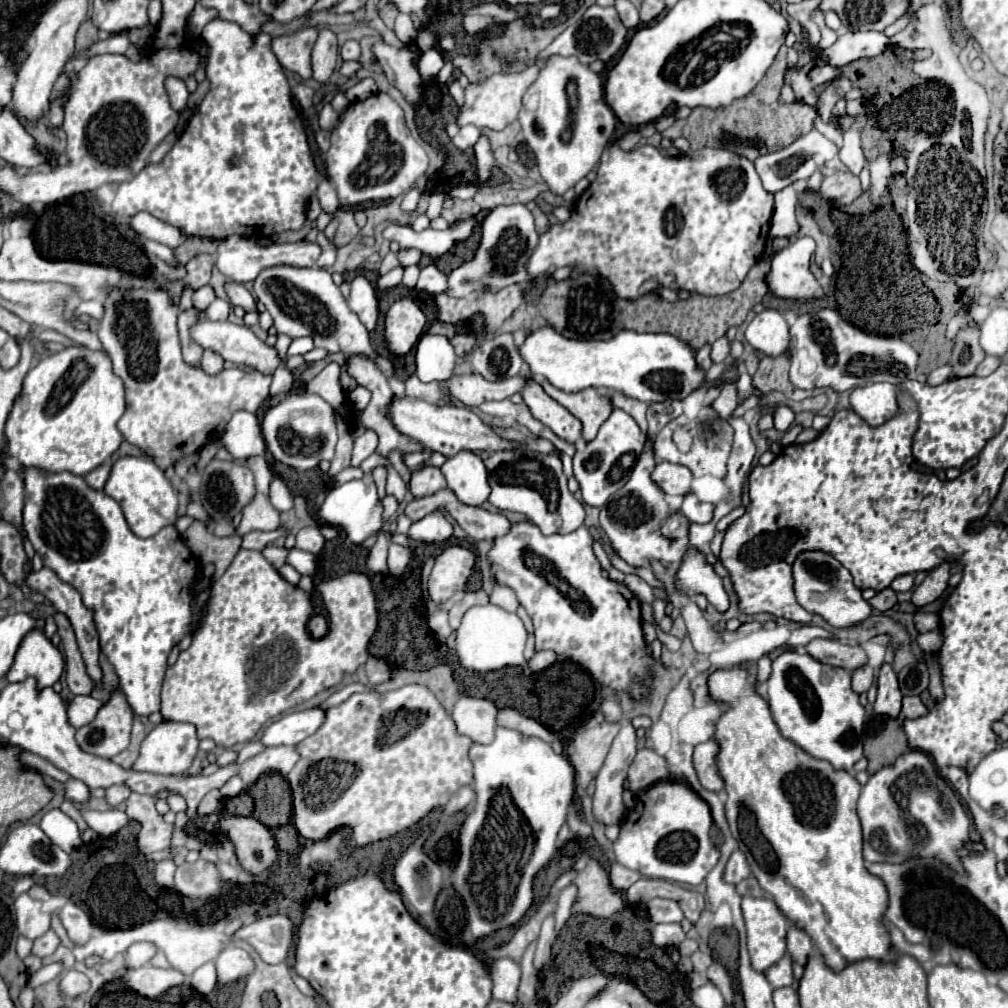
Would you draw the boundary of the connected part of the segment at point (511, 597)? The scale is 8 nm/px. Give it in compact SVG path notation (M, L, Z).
M498 584L494 586L494 590L490 594L490 604L496 604L496 606L508 610L508 612L516 612L518 606L520 606L514 590L510 590L506 586L498 586Z

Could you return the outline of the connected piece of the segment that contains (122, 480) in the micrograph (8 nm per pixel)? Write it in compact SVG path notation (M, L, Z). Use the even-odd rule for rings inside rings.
M124 456L116 460L110 478L104 486L104 492L122 506L130 530L140 538L158 534L164 526L174 524L174 520L178 518L178 492L166 478L164 470L160 470L150 458Z

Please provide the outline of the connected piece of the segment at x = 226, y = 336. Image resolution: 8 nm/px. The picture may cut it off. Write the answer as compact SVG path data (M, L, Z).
M204 320L194 324L192 328L192 338L202 346L202 348L210 348L214 352L218 352L224 360L234 362L236 366L248 366L254 368L260 374L272 376L280 366L286 366L286 360L280 358L278 350L274 346L268 346L264 340L258 340L258 336L246 328L246 326L238 326L232 322L212 322L212 320Z

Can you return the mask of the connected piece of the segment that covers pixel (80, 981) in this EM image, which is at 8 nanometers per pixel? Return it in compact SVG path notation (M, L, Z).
M68 970L62 980L60 980L60 994L62 998L66 1000L72 1000L72 998L78 998L80 994L88 992L90 988L90 980L84 972L78 972L78 970Z

